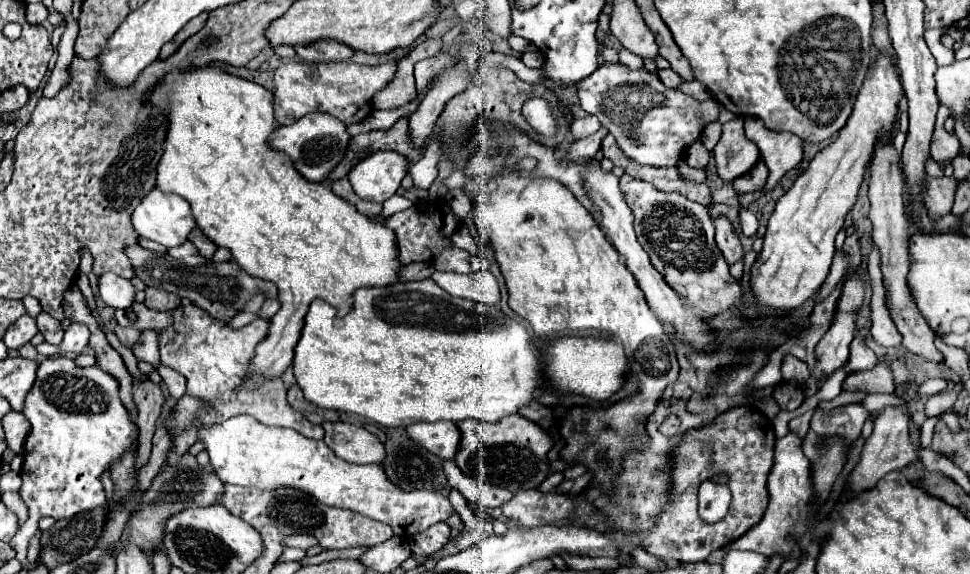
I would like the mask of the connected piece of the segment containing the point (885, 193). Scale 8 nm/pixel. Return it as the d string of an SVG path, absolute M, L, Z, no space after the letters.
M878 137L878 147L874 147L874 157L868 167L870 175L870 185L868 185L868 195L870 195L870 221L872 221L872 239L880 251L880 269L882 269L882 279L884 279L884 289L888 297L888 311L898 327L900 335L904 337L902 345L912 351L914 355L928 359L928 361L942 361L942 353L934 347L934 331L930 331L926 319L918 315L918 307L914 307L914 299L910 295L910 287L906 281L906 275L910 271L910 257L908 257L908 239L910 239L910 223L906 217L906 207L904 207L904 175L900 169L900 153L896 151L894 143L890 137Z

